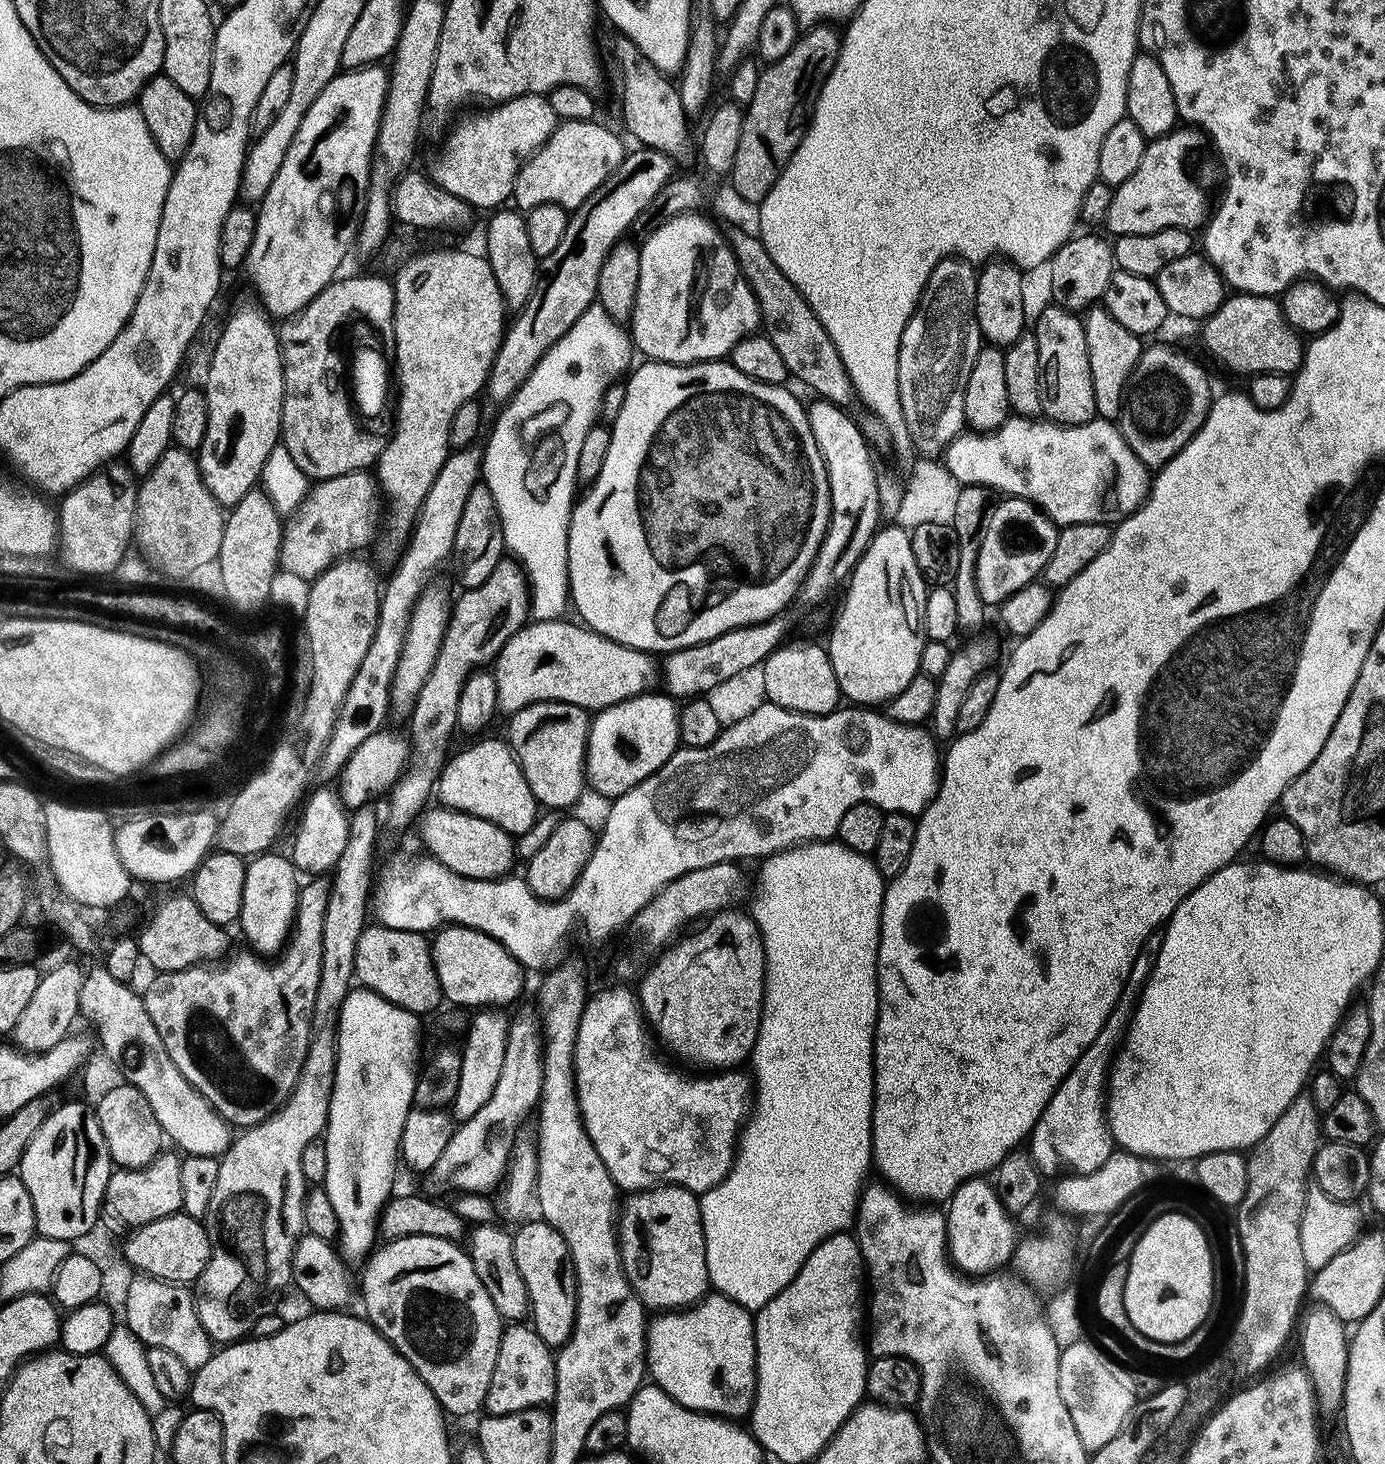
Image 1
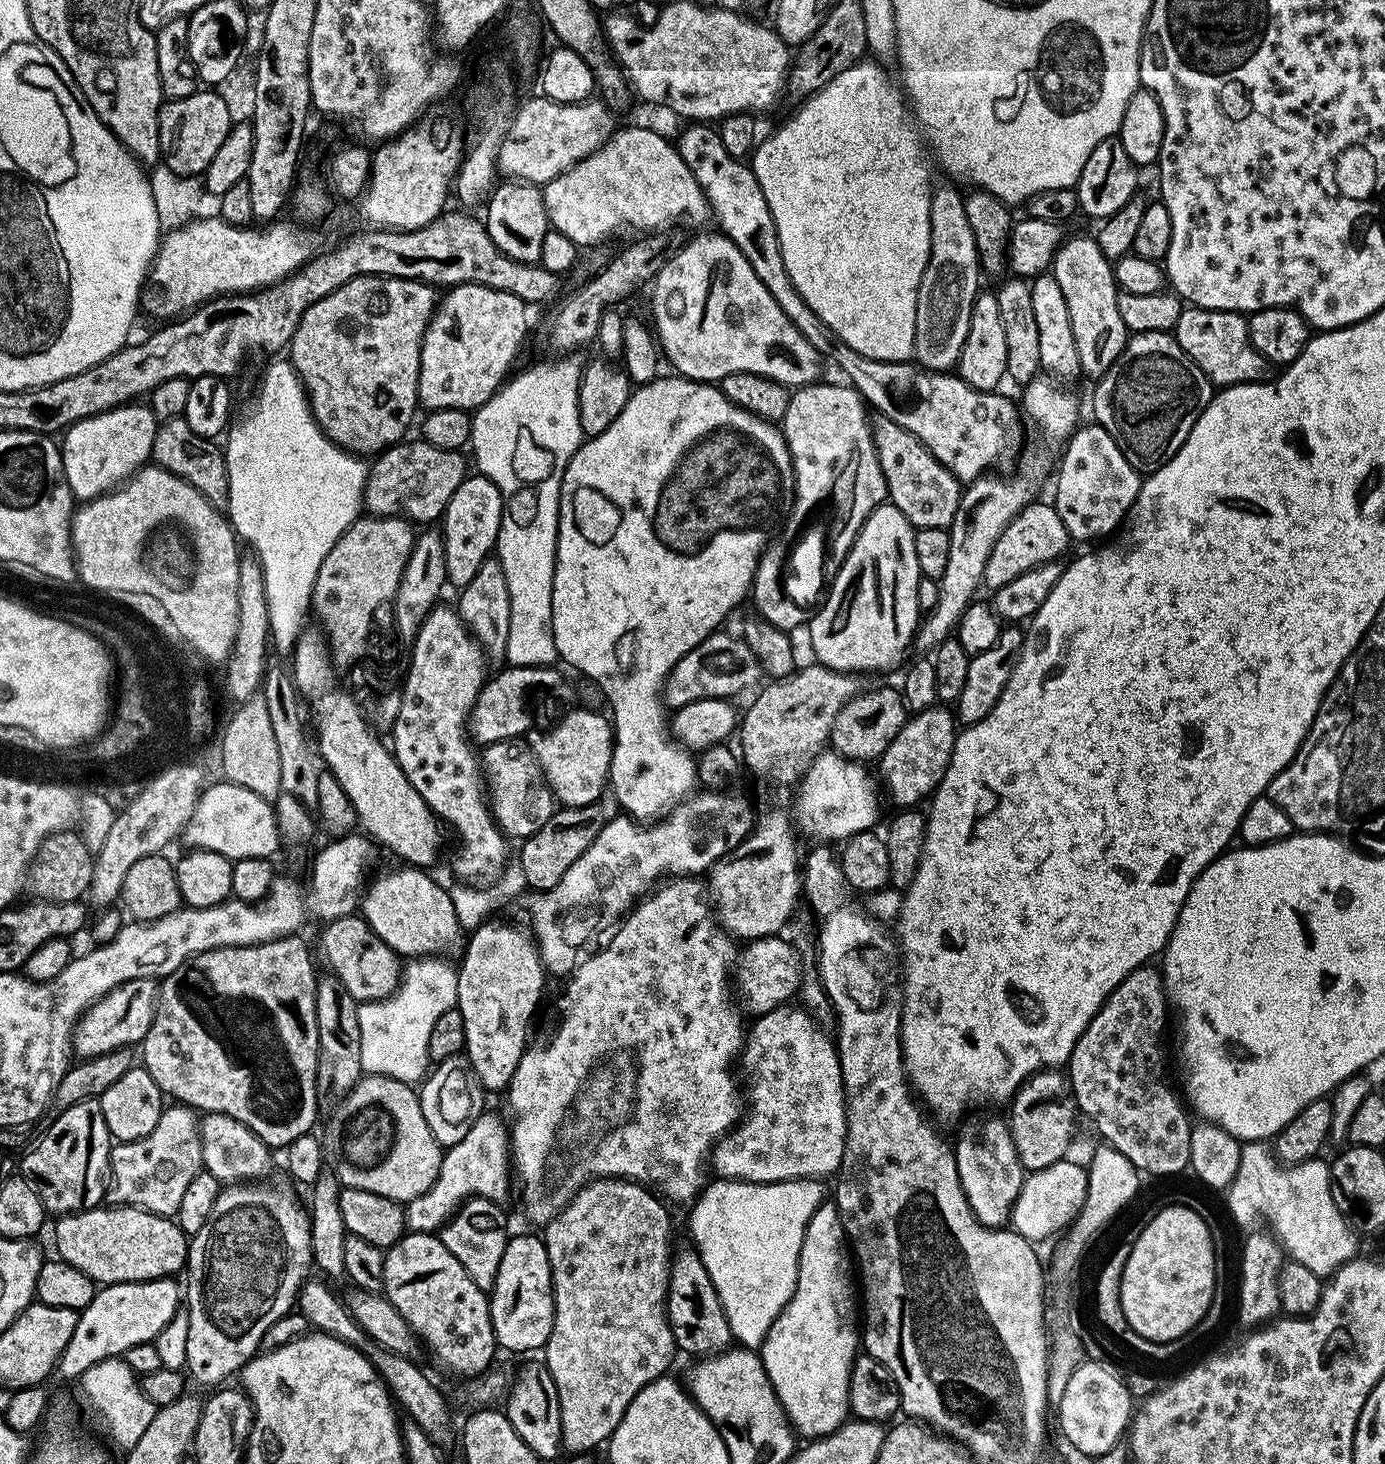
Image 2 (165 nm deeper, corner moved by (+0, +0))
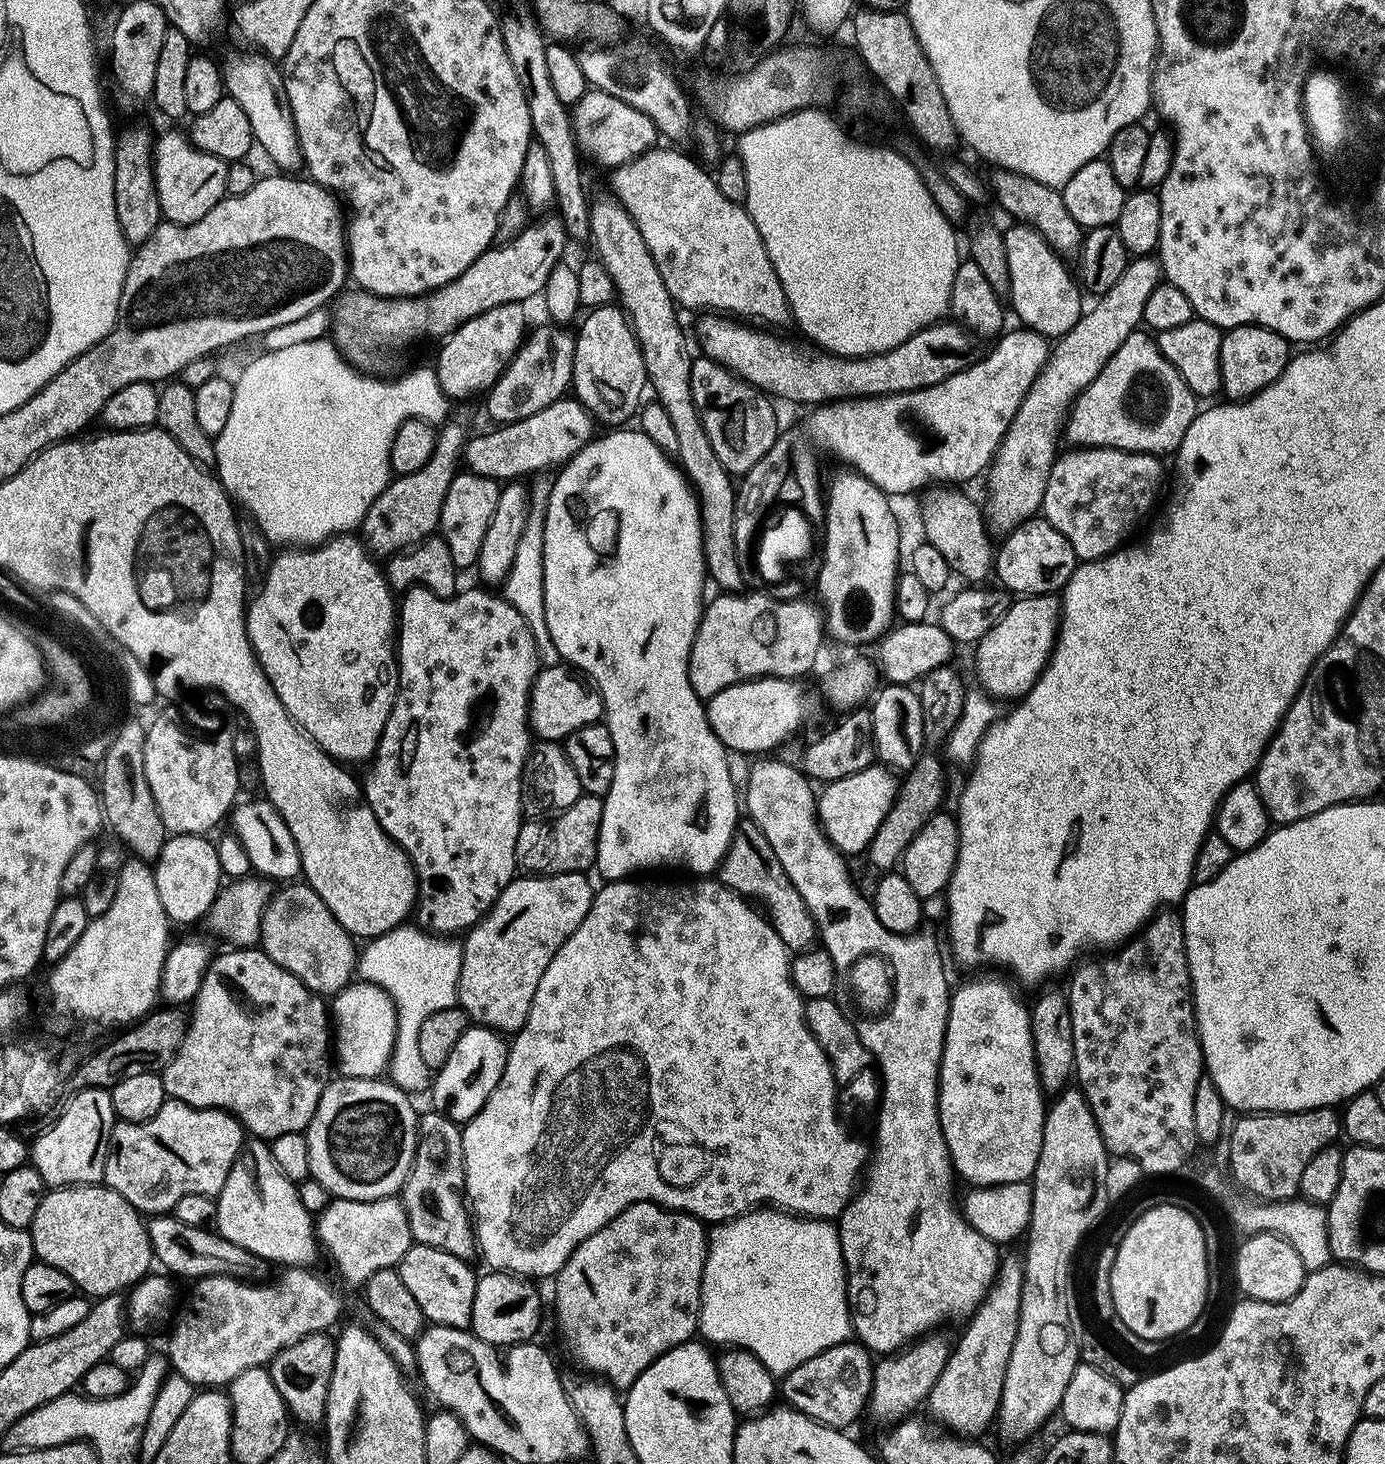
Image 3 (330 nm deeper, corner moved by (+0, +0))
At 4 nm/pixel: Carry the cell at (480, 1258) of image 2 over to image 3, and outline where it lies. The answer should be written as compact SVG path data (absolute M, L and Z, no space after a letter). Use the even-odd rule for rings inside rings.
M428 1110L418 1120L416 1138L416 1160L413 1162L409 1176L398 1193L399 1199L408 1212L409 1228L412 1239L417 1244L434 1246L446 1254L454 1254L460 1260L471 1261L477 1255L476 1230L473 1217L462 1191L464 1186L464 1155L462 1154L462 1128L442 1112Z

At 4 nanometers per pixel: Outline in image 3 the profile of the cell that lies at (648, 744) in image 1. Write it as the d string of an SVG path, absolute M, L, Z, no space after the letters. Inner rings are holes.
M764 676L761 680L747 680L726 690L718 690L706 701L708 721L724 743L729 753L768 754L771 748L788 740L804 724L808 716L808 700L804 697L804 688L799 679L783 680L773 676Z

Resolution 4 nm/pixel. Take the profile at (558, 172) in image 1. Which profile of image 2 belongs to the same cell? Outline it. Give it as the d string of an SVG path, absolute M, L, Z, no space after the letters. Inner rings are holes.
M623 128L613 132L601 148L594 150L594 154L582 158L582 162L570 166L570 170L543 185L549 225L581 249L610 239L619 228L629 228L632 232L656 232L679 220L688 224L704 224L710 220L706 194L702 186L698 186L690 166L686 166L680 157L679 147L652 128Z

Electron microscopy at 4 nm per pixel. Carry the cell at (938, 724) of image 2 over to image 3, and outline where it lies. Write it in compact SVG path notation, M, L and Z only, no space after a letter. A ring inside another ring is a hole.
M869 766L841 780L829 780L821 788L824 789L818 792L816 814L828 841L845 857L853 858L859 852L861 855L871 844L874 834L878 834L878 826L882 826L896 800L897 777L883 766Z

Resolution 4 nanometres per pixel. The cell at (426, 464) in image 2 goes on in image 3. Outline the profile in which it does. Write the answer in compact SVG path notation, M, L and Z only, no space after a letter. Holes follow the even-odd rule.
M563 398L536 414L492 429L488 434L473 435L464 445L465 467L497 482L524 478L530 472L559 469L574 459L594 439L594 421L579 400Z

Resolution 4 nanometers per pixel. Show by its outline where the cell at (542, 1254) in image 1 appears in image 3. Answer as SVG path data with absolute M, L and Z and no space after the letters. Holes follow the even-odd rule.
M495 1270L477 1279L474 1305L471 1306L470 1330L487 1344L505 1348L531 1341L540 1324L540 1298L531 1281L509 1272Z

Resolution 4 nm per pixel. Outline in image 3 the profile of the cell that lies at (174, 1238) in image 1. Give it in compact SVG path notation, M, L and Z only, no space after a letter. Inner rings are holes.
M103 1183L52 1188L34 1214L32 1251L36 1260L58 1266L85 1297L114 1296L140 1283L154 1264L145 1225L141 1213Z

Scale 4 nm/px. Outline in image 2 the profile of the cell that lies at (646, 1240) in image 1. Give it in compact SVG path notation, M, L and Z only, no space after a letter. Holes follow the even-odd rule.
M687 1247L673 1255L672 1269L668 1271L668 1321L677 1349L681 1353L689 1352L692 1358L703 1358L725 1351L734 1337L699 1252L695 1247Z

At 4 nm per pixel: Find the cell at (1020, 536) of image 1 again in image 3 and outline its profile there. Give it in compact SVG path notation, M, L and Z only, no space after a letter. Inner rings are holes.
M1037 514L1030 520L1023 520L999 542L994 552L994 576L1000 579L1001 589L1021 596L1038 594L1056 594L1063 590L1074 574L1078 563L1077 556L1069 542L1044 519Z

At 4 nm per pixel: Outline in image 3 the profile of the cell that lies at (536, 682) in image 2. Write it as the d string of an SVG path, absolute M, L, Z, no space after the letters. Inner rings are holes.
M561 662L541 667L536 673L532 696L528 700L528 714L530 727L540 740L563 742L586 725L601 723L604 703L600 693L587 679L581 678L569 665Z

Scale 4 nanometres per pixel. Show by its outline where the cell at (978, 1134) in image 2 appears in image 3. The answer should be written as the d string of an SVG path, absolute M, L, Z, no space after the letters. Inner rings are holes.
M976 976L965 984L955 985L948 1002L948 1021L944 1035L944 1049L940 1059L940 1093L938 1094L938 1110L942 1134L946 1138L948 1153L952 1159L955 1175L969 1180L969 1185L991 1188L993 1184L1013 1184L1025 1182L1036 1169L1038 1154L1042 1150L1042 1134L1044 1133L1044 1117L1046 1115L1046 1093L1041 1088L1039 1070L1036 1067L1035 1044L1032 1041L1032 1017L1029 1005L1020 1001L1020 996L1000 976Z

